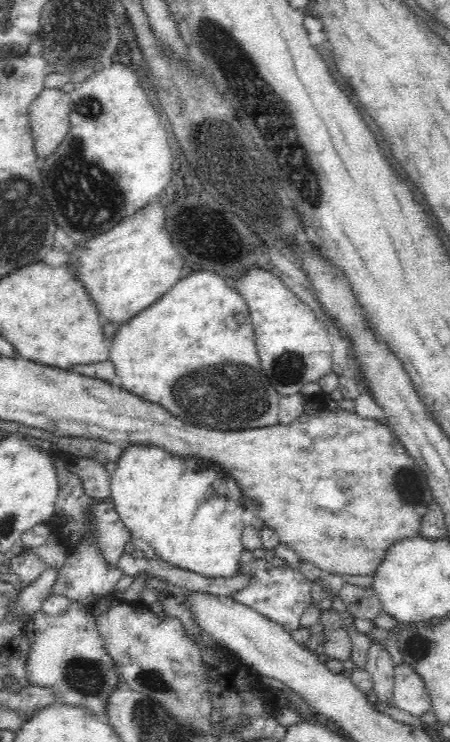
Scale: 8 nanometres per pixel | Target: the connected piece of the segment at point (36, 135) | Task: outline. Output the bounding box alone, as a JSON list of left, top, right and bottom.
[28,87,71,158]

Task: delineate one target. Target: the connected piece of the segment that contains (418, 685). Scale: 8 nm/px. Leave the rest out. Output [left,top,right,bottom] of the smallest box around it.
[392,664,431,717]

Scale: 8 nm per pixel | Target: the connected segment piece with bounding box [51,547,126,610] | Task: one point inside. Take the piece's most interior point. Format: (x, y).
(84, 576)

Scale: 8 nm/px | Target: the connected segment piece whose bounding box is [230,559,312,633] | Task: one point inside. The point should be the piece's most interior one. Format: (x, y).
(281, 594)

